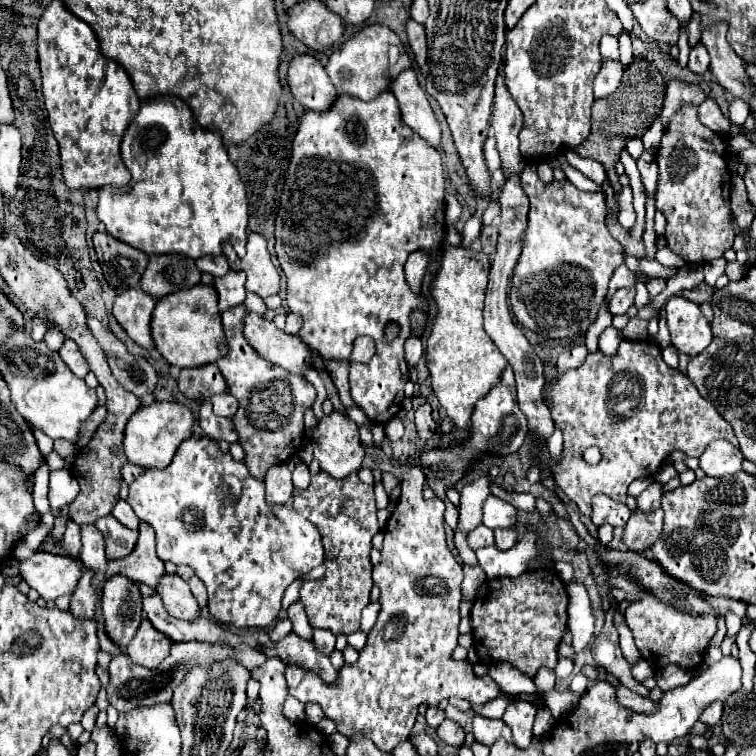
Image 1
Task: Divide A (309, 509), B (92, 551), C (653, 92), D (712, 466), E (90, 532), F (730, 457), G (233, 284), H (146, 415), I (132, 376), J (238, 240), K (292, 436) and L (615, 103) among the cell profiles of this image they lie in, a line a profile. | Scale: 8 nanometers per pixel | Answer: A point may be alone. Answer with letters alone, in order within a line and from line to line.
A
B E
C L
D F
G
H
I
J
K

